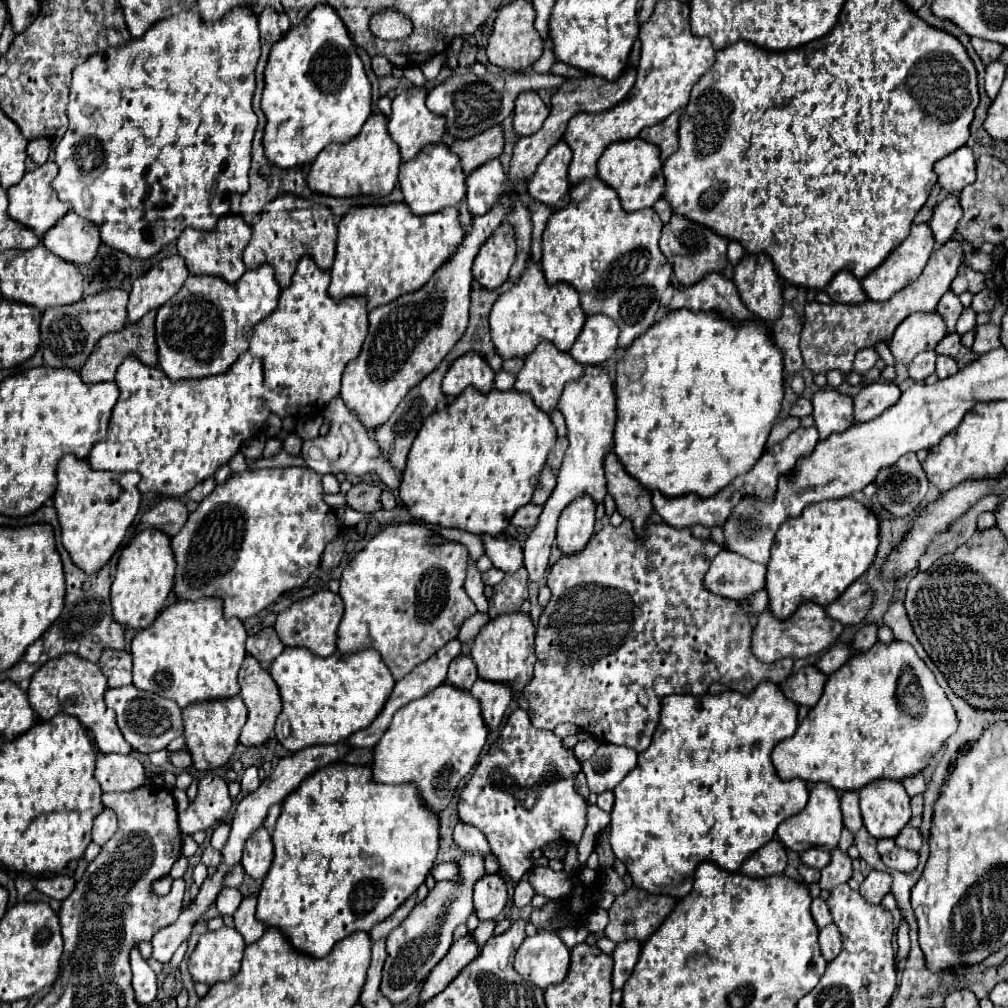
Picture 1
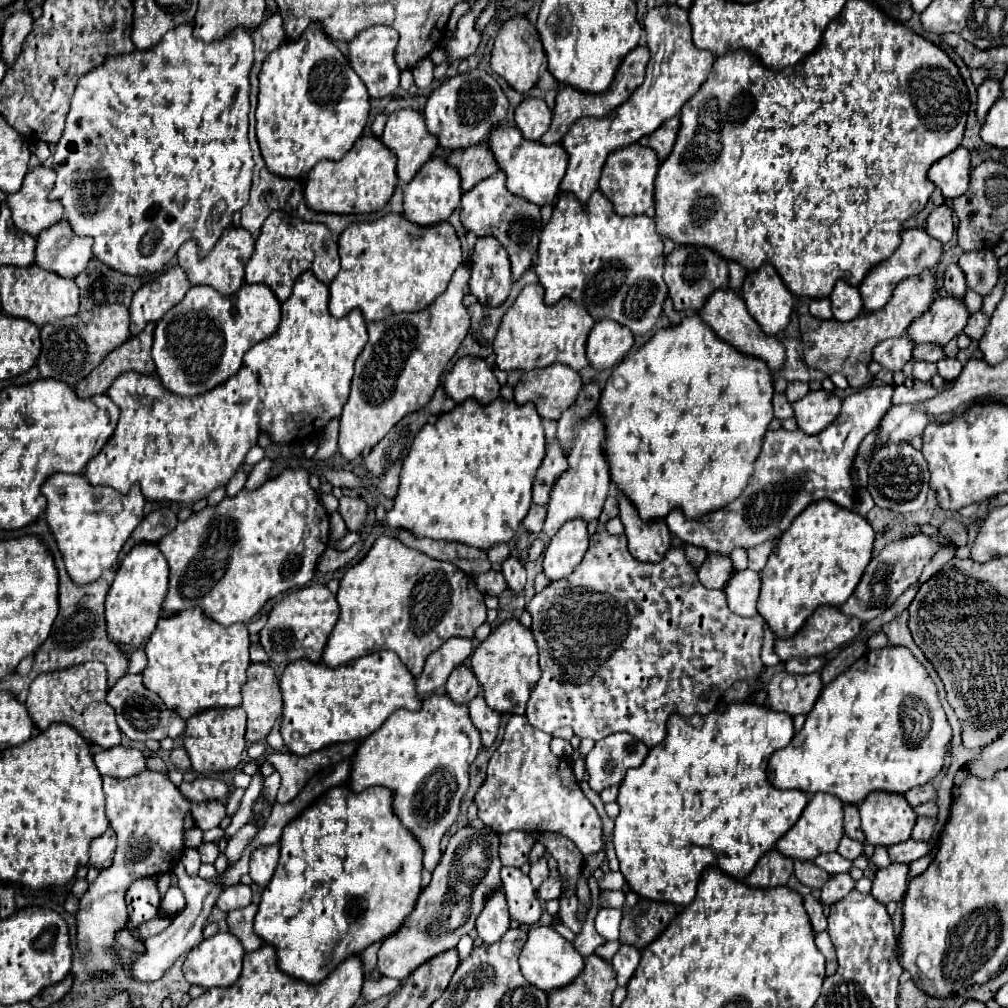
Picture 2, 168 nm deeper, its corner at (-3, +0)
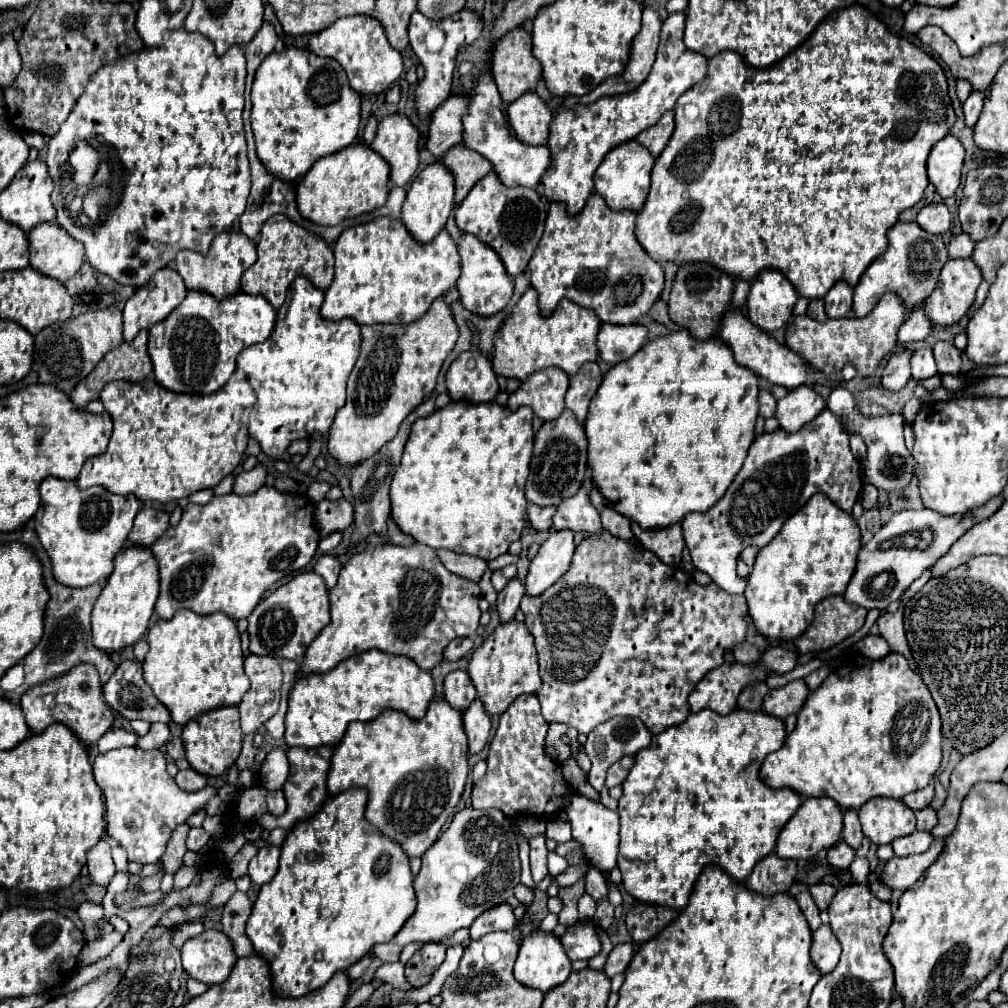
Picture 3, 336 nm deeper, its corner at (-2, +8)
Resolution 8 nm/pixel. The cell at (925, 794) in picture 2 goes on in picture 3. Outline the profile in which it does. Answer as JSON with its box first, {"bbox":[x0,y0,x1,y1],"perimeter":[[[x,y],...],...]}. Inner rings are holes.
{"bbox":[902,784,934,810],"perimeter":[[[934,784],[926,786],[924,790],[916,790],[916,792],[908,794],[908,796],[904,796],[902,802],[904,802],[910,810],[922,810],[922,808],[926,808],[926,806],[932,802],[932,798],[934,798]]]}

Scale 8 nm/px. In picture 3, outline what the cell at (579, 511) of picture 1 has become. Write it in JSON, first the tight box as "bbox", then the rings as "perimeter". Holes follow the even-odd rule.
{"bbox":[524,530,574,596],"perimeter":[[[560,530],[554,532],[530,560],[528,576],[524,582],[526,596],[538,596],[558,582],[560,576],[568,572],[572,554],[574,554],[574,532]]]}

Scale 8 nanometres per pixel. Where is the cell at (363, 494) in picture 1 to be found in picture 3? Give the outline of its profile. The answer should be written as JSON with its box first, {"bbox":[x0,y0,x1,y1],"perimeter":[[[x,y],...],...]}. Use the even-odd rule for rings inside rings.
{"bbox":[316,498,352,536],"perimeter":[[[346,498],[340,500],[328,500],[316,504],[316,528],[320,528],[322,536],[328,536],[332,532],[342,532],[352,524],[352,504]]]}

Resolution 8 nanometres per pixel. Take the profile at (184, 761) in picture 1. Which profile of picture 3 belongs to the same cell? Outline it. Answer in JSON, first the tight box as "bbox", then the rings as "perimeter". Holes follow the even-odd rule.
{"bbox":[166,738,184,760],"perimeter":[[[170,738],[170,740],[166,742],[166,752],[168,752],[174,760],[184,758],[184,746],[182,746],[182,740],[180,740],[180,738]]]}

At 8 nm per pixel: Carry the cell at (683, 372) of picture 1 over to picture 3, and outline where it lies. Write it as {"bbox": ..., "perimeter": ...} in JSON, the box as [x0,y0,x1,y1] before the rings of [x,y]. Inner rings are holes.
{"bbox":[584,330,758,530],"perimeter":[[[678,330],[670,336],[658,336],[650,342],[646,342],[640,348],[640,352],[636,352],[636,356],[610,368],[610,372],[604,376],[604,380],[598,388],[598,394],[590,402],[584,430],[586,430],[586,438],[588,438],[588,466],[592,470],[592,482],[600,490],[600,494],[604,496],[604,500],[608,502],[610,508],[614,508],[628,520],[636,522],[640,528],[644,528],[644,530],[668,528],[668,526],[680,522],[690,512],[706,512],[720,500],[720,496],[724,496],[724,492],[732,484],[736,472],[740,472],[744,456],[754,440],[756,418],[758,418],[758,376],[734,360],[732,350],[728,348],[728,344],[724,344],[722,338],[696,340],[688,334],[688,330]]]}

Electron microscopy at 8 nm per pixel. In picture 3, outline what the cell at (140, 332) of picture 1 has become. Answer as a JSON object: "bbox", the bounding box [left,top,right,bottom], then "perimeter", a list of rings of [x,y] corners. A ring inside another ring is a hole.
{"bbox":[70,330,152,408],"perimeter":[[[142,330],[138,332],[138,336],[132,340],[132,342],[122,342],[120,348],[108,352],[104,356],[104,360],[100,360],[100,364],[96,364],[96,368],[72,390],[70,398],[74,400],[76,408],[86,408],[88,402],[96,400],[102,392],[102,388],[114,380],[128,380],[128,382],[142,382],[148,378],[148,374],[152,372],[152,362],[150,362],[150,356],[148,356],[148,330]]]}

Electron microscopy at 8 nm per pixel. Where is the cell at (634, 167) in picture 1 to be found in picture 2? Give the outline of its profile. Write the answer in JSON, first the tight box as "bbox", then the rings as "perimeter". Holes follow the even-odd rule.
{"bbox":[599,144,659,216],"perimeter":[[[631,144],[619,150],[613,150],[611,156],[605,160],[603,176],[599,180],[599,190],[613,202],[615,212],[619,216],[631,214],[645,214],[649,208],[655,206],[655,176],[657,176],[659,160],[651,148],[641,144]]]}

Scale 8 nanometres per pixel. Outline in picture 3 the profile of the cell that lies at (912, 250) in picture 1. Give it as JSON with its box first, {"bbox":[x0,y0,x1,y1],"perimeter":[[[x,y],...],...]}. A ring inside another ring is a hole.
{"bbox":[854,222,948,318],"perimeter":[[[896,222],[888,230],[888,250],[868,266],[860,282],[854,286],[854,318],[864,318],[866,314],[870,314],[878,300],[888,292],[898,294],[904,300],[906,314],[910,314],[912,310],[924,304],[928,294],[932,294],[932,288],[936,286],[936,280],[946,260],[948,250],[942,242],[942,236],[924,232],[916,222]]]}

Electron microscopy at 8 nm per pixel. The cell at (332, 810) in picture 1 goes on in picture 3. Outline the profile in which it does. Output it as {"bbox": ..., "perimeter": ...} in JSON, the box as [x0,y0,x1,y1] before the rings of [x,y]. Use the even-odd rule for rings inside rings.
{"bbox":[246,788,416,998],"perimeter":[[[350,788],[350,790],[344,790],[342,794],[338,796],[328,796],[322,810],[312,816],[310,820],[306,822],[300,822],[296,824],[286,840],[284,840],[284,846],[282,846],[282,854],[280,854],[280,868],[276,872],[276,876],[264,884],[258,892],[258,898],[254,902],[254,908],[252,908],[252,914],[250,914],[250,920],[246,924],[246,932],[248,932],[248,938],[252,940],[252,946],[254,946],[254,952],[262,958],[266,958],[268,966],[270,966],[270,976],[272,976],[272,992],[276,992],[276,996],[284,996],[284,998],[300,998],[316,988],[322,988],[332,976],[334,972],[342,972],[342,970],[348,970],[352,964],[356,964],[358,960],[362,960],[372,948],[374,944],[378,942],[388,942],[392,940],[392,936],[396,936],[396,932],[404,926],[404,920],[408,920],[414,910],[416,910],[416,894],[414,894],[414,888],[412,888],[412,872],[410,872],[410,866],[408,866],[408,856],[404,854],[404,850],[390,838],[386,838],[384,834],[380,834],[378,830],[372,828],[372,824],[366,822],[364,818],[364,810],[366,810],[366,790],[364,788]]]}

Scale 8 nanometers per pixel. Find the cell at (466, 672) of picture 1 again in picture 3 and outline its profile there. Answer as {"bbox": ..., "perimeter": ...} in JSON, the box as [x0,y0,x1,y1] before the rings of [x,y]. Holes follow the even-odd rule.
{"bbox":[444,670,476,712],"perimeter":[[[456,670],[446,676],[444,696],[446,696],[446,702],[460,712],[470,708],[470,704],[476,700],[476,688],[470,682],[470,676],[466,670]]]}

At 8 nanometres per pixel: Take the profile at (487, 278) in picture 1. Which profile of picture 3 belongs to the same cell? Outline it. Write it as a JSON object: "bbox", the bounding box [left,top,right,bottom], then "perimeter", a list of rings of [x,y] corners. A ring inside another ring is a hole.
{"bbox":[458,234,514,316],"perimeter":[[[466,234],[462,242],[458,244],[460,252],[460,278],[458,278],[458,292],[460,292],[460,302],[464,308],[470,312],[476,312],[478,316],[492,316],[500,310],[504,310],[512,298],[514,292],[514,280],[508,276],[502,260],[496,256],[492,248],[488,248],[484,242],[476,240],[476,236]]]}

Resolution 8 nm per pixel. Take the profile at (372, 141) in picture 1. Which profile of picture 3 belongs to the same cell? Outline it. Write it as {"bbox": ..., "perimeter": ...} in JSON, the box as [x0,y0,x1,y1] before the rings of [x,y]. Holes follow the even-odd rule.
{"bbox":[296,144,388,226],"perimeter":[[[354,144],[338,154],[316,160],[296,188],[296,206],[306,220],[322,226],[336,226],[346,218],[354,218],[384,206],[388,198],[388,180],[388,162],[366,144]]]}

